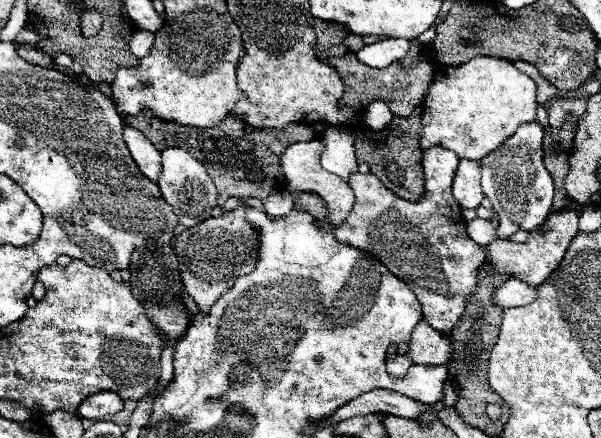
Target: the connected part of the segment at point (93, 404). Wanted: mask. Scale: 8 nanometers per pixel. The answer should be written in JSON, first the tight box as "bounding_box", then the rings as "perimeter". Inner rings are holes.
{"bounding_box":[77,390,125,420],"perimeter":[[[105,390],[83,400],[77,412],[81,418],[87,418],[87,420],[103,420],[105,416],[123,410],[123,404],[125,402],[121,400],[121,396],[117,396],[117,392]]]}

